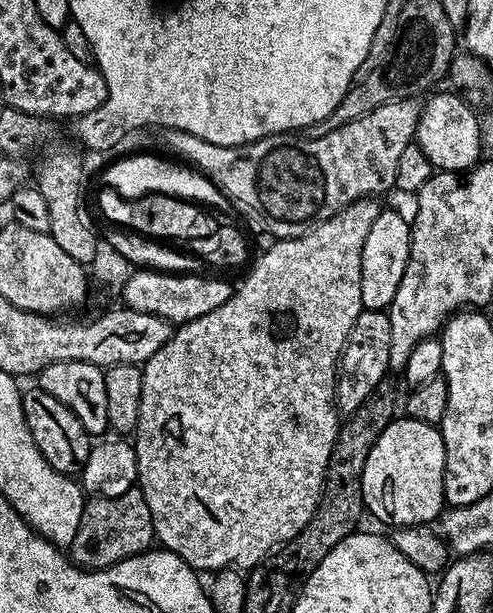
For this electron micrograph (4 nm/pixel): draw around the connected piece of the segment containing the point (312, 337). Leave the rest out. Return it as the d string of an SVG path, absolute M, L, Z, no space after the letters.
M375 197L360 198L330 216L330 220L316 223L302 236L273 241L273 246L256 263L251 263L252 271L245 276L241 286L237 285L233 289L226 304L214 308L214 312L206 312L206 316L198 316L193 322L183 323L173 333L171 340L162 344L162 348L158 348L158 352L154 352L154 356L143 363L140 419L136 422L134 431L138 486L146 496L146 504L150 504L159 545L171 554L177 554L186 565L197 572L257 566L274 548L279 548L298 536L298 532L306 528L318 508L324 489L324 473L342 425L336 399L338 363L348 343L351 329L354 328L354 322L364 309L362 244L366 244L370 224L374 224L374 220L378 220L380 215L382 206L376 202L379 201Z

